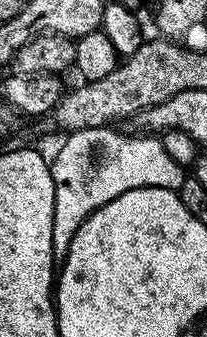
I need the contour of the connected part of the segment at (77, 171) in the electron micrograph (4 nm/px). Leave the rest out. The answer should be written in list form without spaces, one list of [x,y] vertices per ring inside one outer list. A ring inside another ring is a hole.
[[[110,127],[86,128],[72,132],[59,148],[55,160],[50,161],[51,177],[55,183],[53,206],[53,250],[56,257],[67,255],[73,234],[85,222],[93,210],[113,202],[125,190],[134,188],[169,188],[178,190],[185,179],[184,165],[173,162],[165,150],[162,139],[151,134],[126,136],[123,132],[111,132]]]

